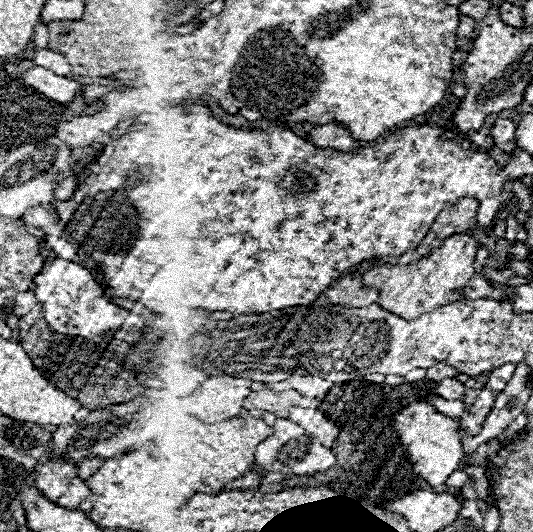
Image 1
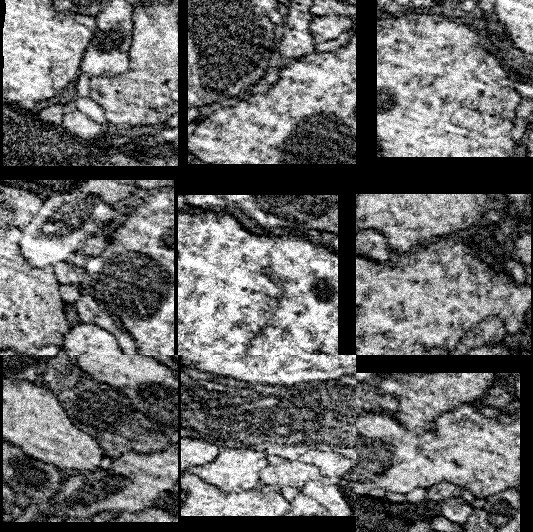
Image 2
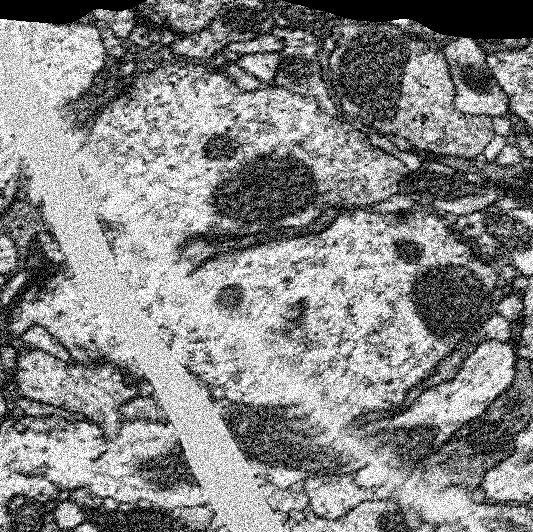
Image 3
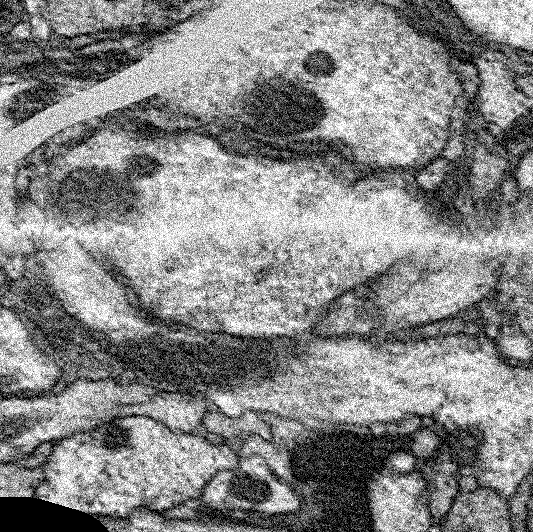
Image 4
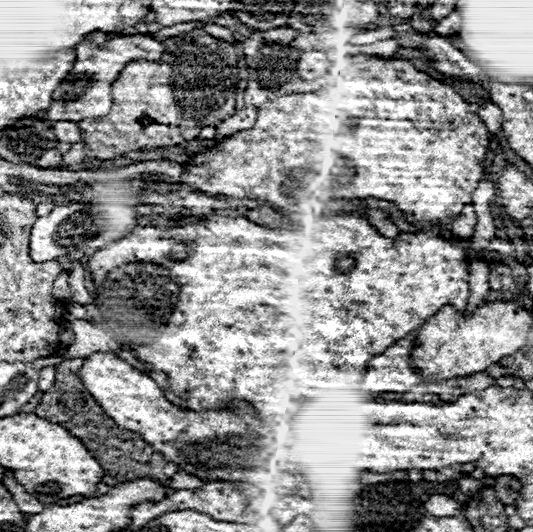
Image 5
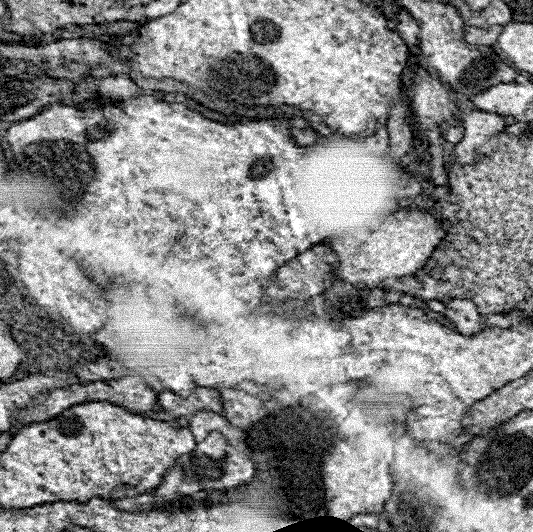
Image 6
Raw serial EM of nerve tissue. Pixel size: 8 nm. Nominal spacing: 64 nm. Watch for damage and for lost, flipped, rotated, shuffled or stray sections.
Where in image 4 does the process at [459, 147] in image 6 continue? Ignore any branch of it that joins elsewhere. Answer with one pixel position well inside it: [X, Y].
[532, 171]

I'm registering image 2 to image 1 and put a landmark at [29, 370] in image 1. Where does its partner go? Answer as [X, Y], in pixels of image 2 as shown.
[52, 415]

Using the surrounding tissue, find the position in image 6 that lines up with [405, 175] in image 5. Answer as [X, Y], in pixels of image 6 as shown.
[320, 87]

